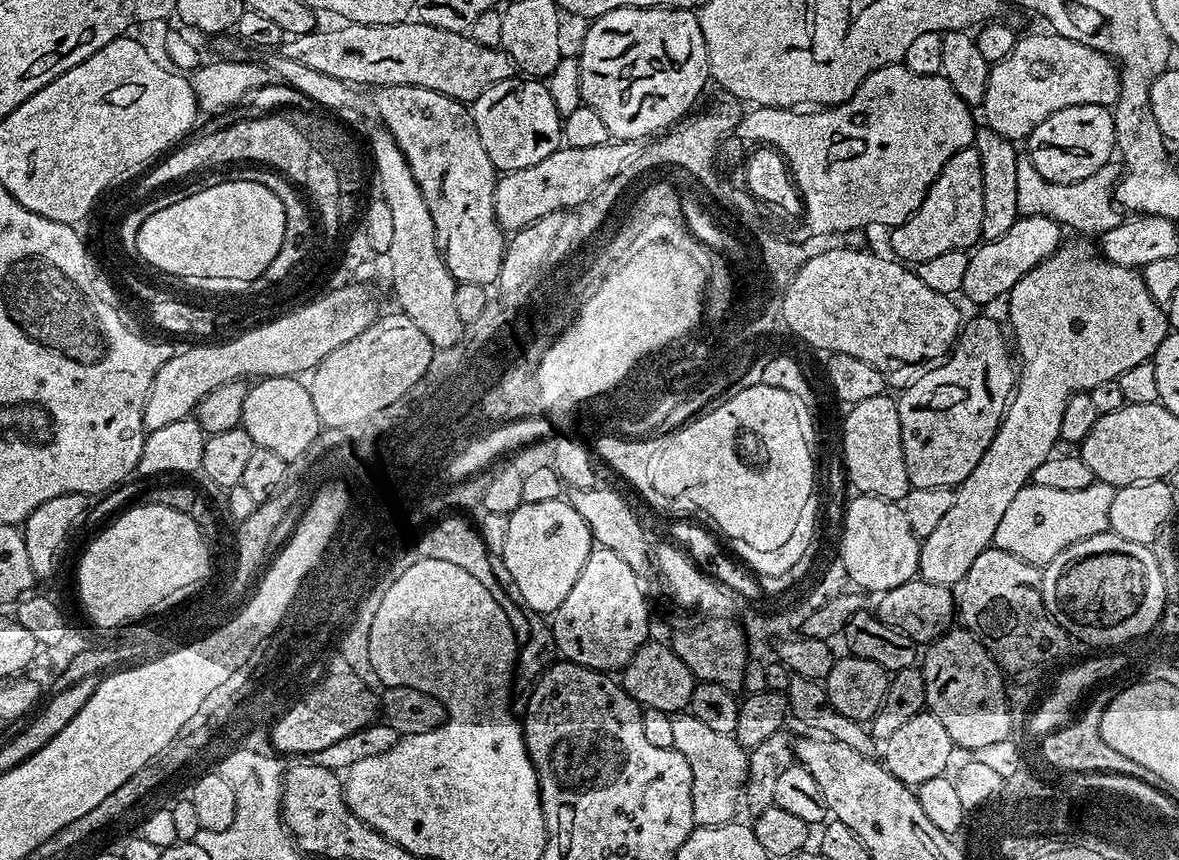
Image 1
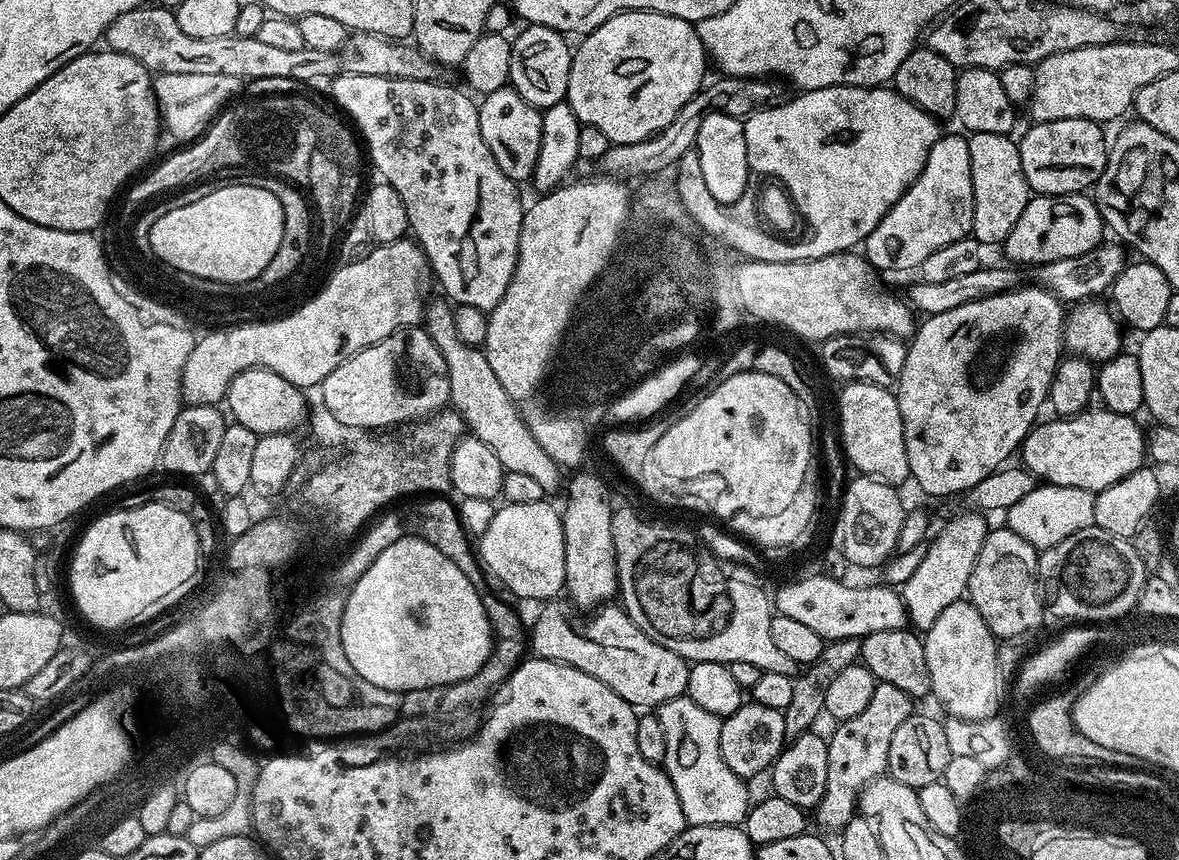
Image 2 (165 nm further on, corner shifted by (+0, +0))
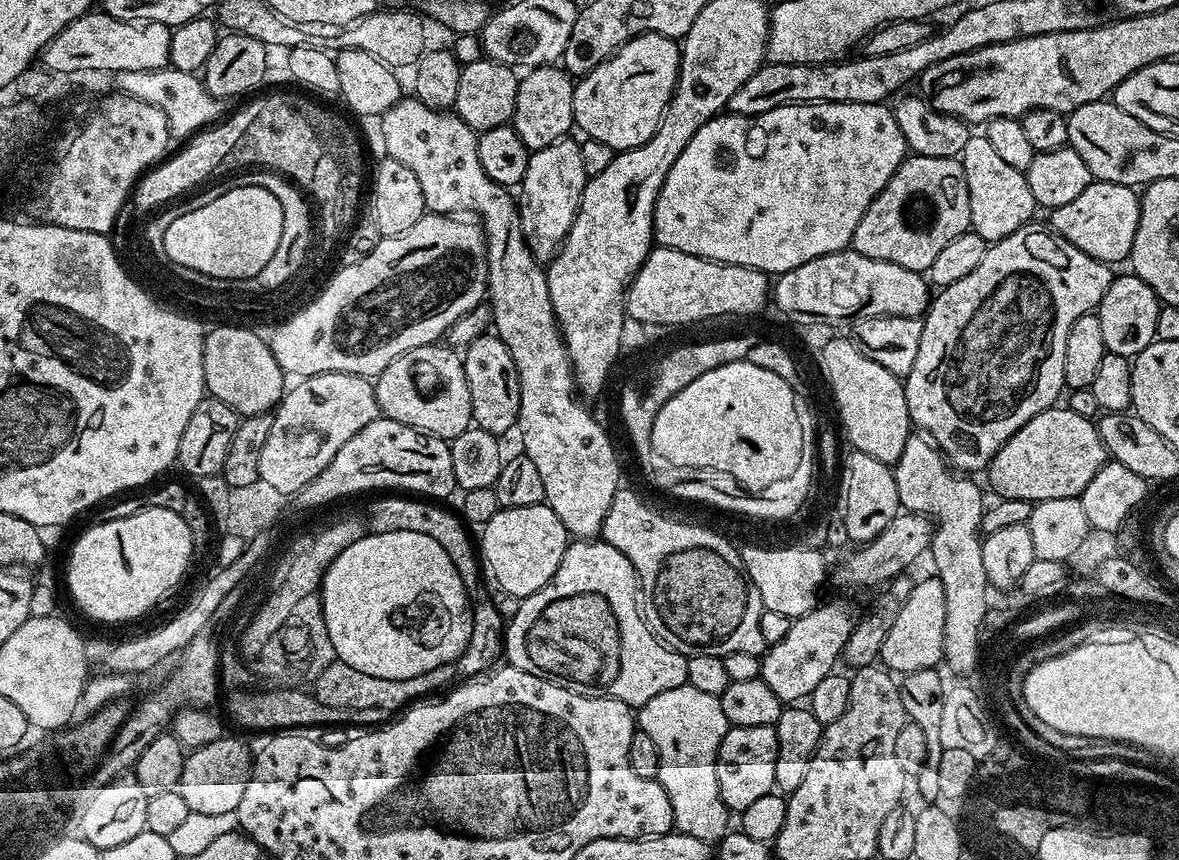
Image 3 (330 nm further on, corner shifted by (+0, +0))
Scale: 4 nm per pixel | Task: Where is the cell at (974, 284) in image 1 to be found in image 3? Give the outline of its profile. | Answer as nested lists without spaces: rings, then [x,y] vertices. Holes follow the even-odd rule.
[[[1093,179],[1074,202],[1051,209],[1050,216],[1052,231],[1064,236],[1066,242],[1078,246],[1078,250],[1090,254],[1090,258],[1116,266],[1119,260],[1127,261],[1131,257],[1140,218],[1140,196],[1136,188]]]

